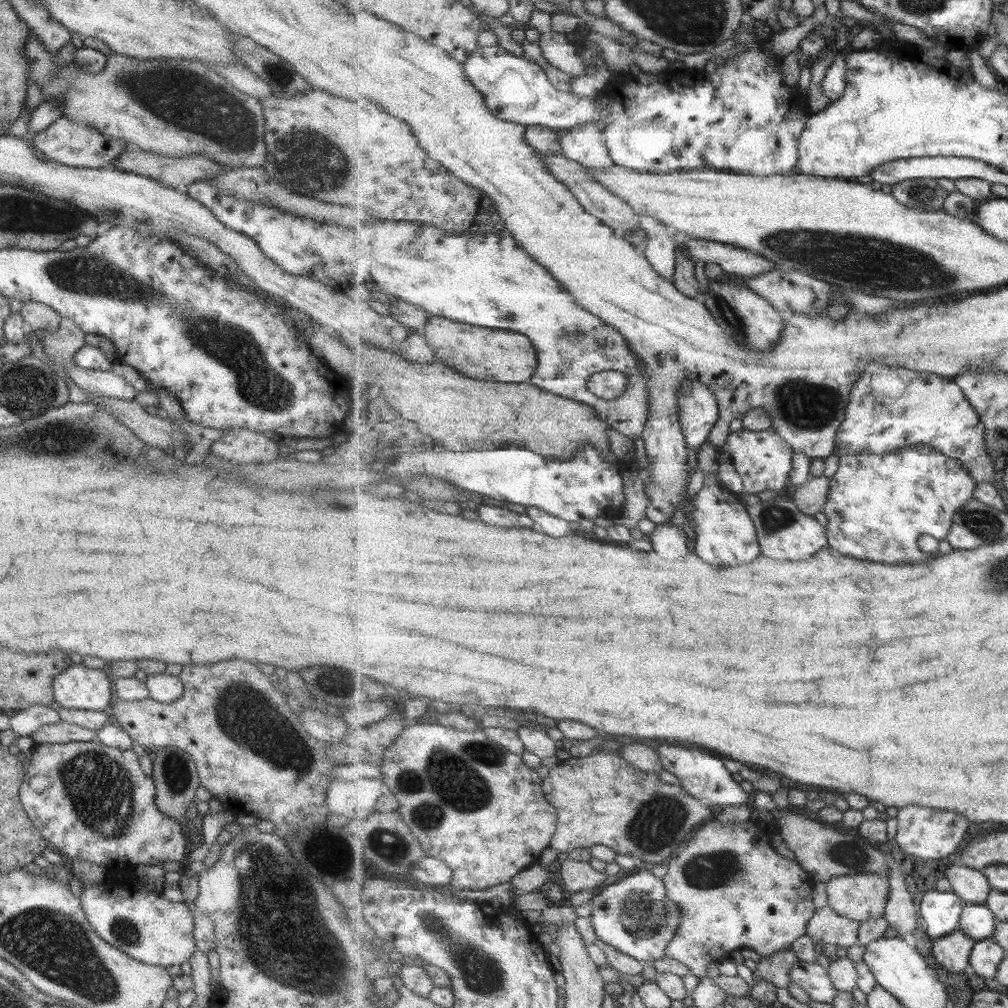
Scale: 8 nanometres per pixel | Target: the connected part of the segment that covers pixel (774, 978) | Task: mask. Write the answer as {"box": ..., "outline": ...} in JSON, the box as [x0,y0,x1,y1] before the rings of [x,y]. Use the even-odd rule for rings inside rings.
{"box":[754,949,801,989],"outline":[[[793,949],[782,950],[770,957],[763,957],[754,972],[755,982],[760,984],[764,979],[777,984],[780,988],[790,989],[792,980],[792,967],[801,959]]]}

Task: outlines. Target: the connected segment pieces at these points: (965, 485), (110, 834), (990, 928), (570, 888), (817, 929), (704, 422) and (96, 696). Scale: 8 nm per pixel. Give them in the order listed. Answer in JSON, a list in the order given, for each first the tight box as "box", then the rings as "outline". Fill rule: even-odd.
[{"box":[824,444,979,564],"outline":[[[926,444],[898,449],[884,456],[870,452],[844,455],[840,460],[839,470],[832,478],[830,501],[824,509],[829,519],[830,546],[862,560],[902,564],[931,556],[920,549],[920,538],[930,534],[938,540],[946,540],[953,531],[958,511],[975,498],[979,485],[960,460]]]},{"box":[19,741,188,866],"outline":[[[70,741],[64,744],[35,744],[30,752],[30,764],[26,764],[25,780],[19,796],[26,814],[38,832],[47,840],[49,847],[74,859],[88,860],[94,864],[115,866],[134,866],[140,864],[162,865],[163,862],[180,862],[188,852],[188,835],[184,821],[166,818],[156,806],[155,783],[144,774],[136,752],[120,750],[100,743]],[[34,776],[46,776],[50,786],[42,792],[32,790],[29,781]]]},{"box":[960,904,999,941],"outline":[[[972,904],[965,908],[960,930],[976,941],[983,941],[993,938],[999,923],[998,916],[990,906]]]},{"box":[561,858,608,894],"outline":[[[568,858],[562,865],[561,878],[568,894],[572,894],[602,886],[608,880],[608,875],[596,870],[590,862]]]},{"box":[807,906,861,948],"outline":[[[831,906],[820,908],[810,921],[807,935],[822,938],[838,947],[852,948],[859,944],[861,922],[842,916]]]},{"box":[680,380,721,450],"outline":[[[688,380],[680,388],[680,420],[685,428],[689,447],[700,450],[716,422],[721,408],[716,392],[699,380]]]},{"box":[54,664,111,711],"outline":[[[72,664],[55,677],[54,701],[63,708],[109,711],[111,680],[103,670]]]}]

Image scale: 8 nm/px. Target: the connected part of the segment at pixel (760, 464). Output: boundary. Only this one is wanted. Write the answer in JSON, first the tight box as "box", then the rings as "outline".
{"box":[720,426,795,495],"outline":[[[744,426],[729,436],[720,451],[725,449],[730,456],[733,466],[744,480],[745,492],[758,495],[766,491],[778,492],[788,486],[794,470],[795,450],[792,446],[775,428],[756,432]]]}

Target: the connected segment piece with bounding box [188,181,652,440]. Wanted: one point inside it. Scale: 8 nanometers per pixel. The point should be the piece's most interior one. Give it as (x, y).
(488, 280)

